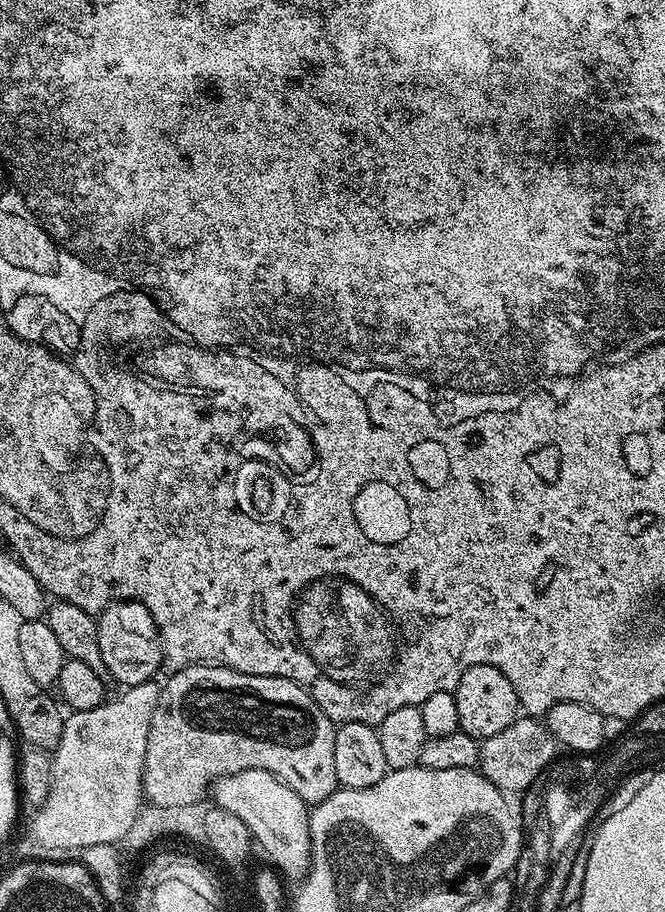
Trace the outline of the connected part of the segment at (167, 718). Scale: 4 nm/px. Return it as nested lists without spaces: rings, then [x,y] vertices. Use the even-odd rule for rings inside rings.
[[[191,664],[171,673],[168,681],[163,681],[158,706],[154,706],[154,718],[150,718],[150,734],[146,738],[146,762],[144,763],[144,800],[152,803],[156,810],[174,810],[183,804],[196,804],[223,776],[233,776],[242,770],[266,770],[274,774],[286,786],[290,786],[309,806],[321,804],[327,796],[336,791],[338,785],[334,774],[334,738],[337,725],[312,700],[312,696],[293,680],[277,676],[251,676],[235,672],[229,668],[218,668],[214,664]]]

